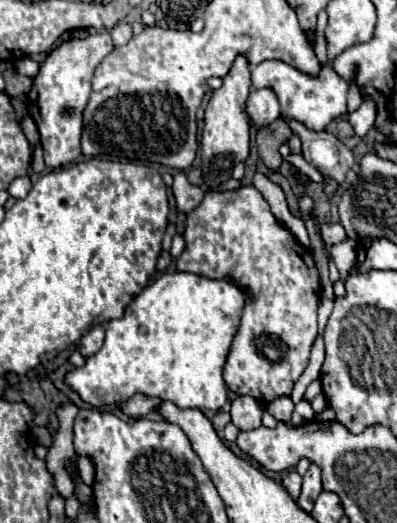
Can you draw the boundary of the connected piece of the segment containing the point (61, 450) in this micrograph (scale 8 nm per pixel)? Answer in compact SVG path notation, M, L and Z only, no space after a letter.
M73 404L59 408L61 424L55 434L53 446L49 448L49 454L45 458L49 470L53 470L57 490L63 498L69 498L77 488L77 480L75 480L77 452L73 448L73 420L75 420L77 412L79 410Z

